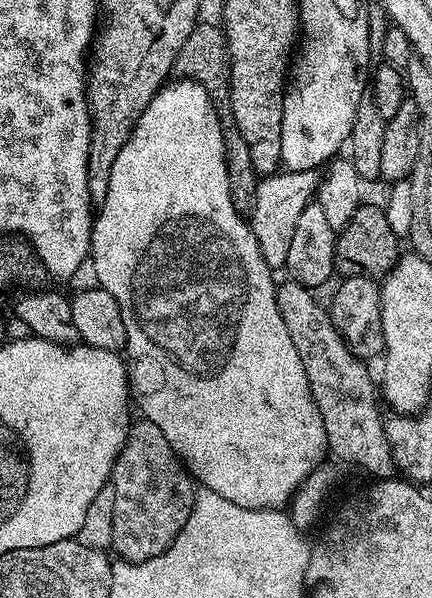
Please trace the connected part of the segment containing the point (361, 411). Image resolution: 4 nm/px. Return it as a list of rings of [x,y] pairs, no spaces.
[[[291,279],[281,280],[276,287],[276,302],[278,311],[282,311],[282,323],[286,323],[286,331],[290,331],[290,340],[298,351],[298,359],[302,359],[302,367],[306,367],[306,379],[310,383],[310,391],[318,411],[322,415],[322,423],[326,427],[326,439],[331,456],[336,456],[340,461],[349,461],[368,473],[373,473],[373,478],[388,479],[397,472],[396,459],[388,442],[384,430],[385,418],[380,417],[380,405],[376,402],[378,385],[372,382],[368,369],[363,360],[352,352],[343,335],[336,330],[329,310],[324,309],[316,302],[316,297],[311,288]]]

